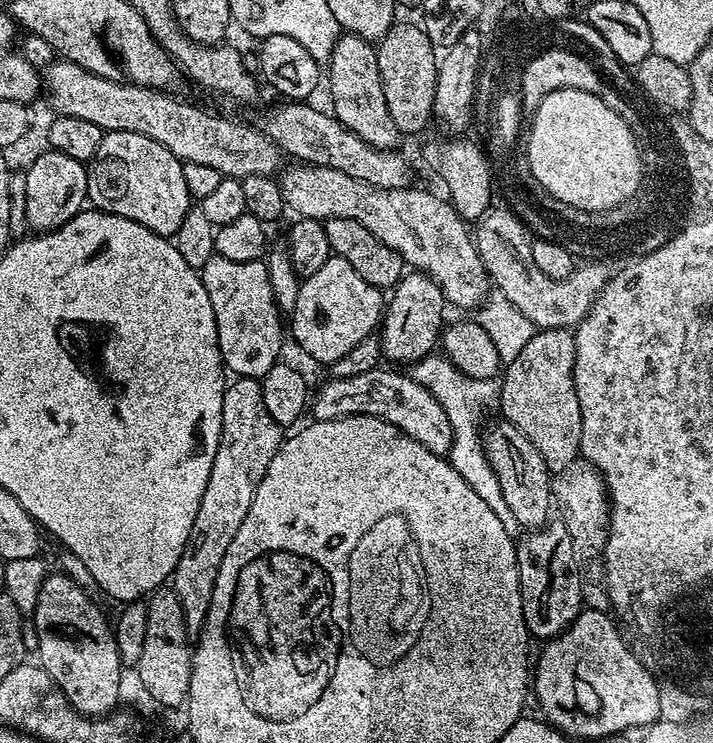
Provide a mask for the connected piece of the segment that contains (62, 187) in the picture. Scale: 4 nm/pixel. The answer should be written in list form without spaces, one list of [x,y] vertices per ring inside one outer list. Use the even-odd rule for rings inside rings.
[[[44,150],[44,153],[33,162],[24,172],[26,178],[26,206],[24,207],[24,223],[33,233],[43,234],[54,232],[70,218],[77,216],[85,207],[88,200],[88,169],[85,161],[75,160],[67,154]]]

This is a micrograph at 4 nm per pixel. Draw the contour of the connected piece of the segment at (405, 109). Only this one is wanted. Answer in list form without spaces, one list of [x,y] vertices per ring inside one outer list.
[[[398,20],[376,46],[379,78],[390,118],[403,135],[422,131],[433,119],[434,90],[437,88],[438,54],[421,25]]]

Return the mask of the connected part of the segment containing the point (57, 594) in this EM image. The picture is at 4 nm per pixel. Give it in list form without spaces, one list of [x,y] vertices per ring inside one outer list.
[[[48,574],[44,579],[44,584],[41,587],[38,594],[36,609],[34,611],[34,623],[36,625],[36,633],[38,634],[38,646],[35,651],[40,655],[38,657],[38,663],[40,667],[46,670],[49,681],[55,687],[59,688],[60,693],[72,703],[74,710],[78,710],[81,716],[107,716],[117,707],[116,704],[120,700],[120,671],[122,671],[122,665],[120,663],[120,655],[116,649],[116,637],[114,635],[113,625],[110,620],[104,617],[104,612],[95,604],[95,599],[90,598],[89,594],[84,592],[83,589],[73,581],[70,577],[63,574]]]

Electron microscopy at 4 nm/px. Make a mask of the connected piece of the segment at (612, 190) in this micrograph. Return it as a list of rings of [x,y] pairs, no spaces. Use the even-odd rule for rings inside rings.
[[[554,90],[536,105],[531,117],[528,156],[534,178],[556,199],[568,203],[580,211],[595,214],[609,212],[612,208],[629,203],[637,195],[636,154],[641,145],[632,137],[633,129],[627,120],[600,96],[586,94],[582,90]]]

